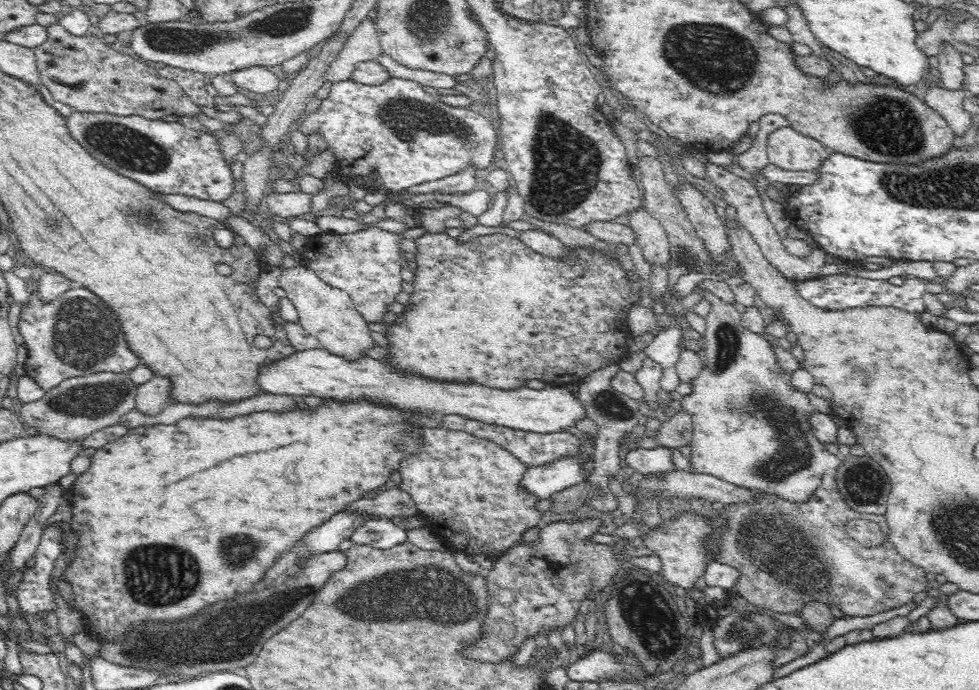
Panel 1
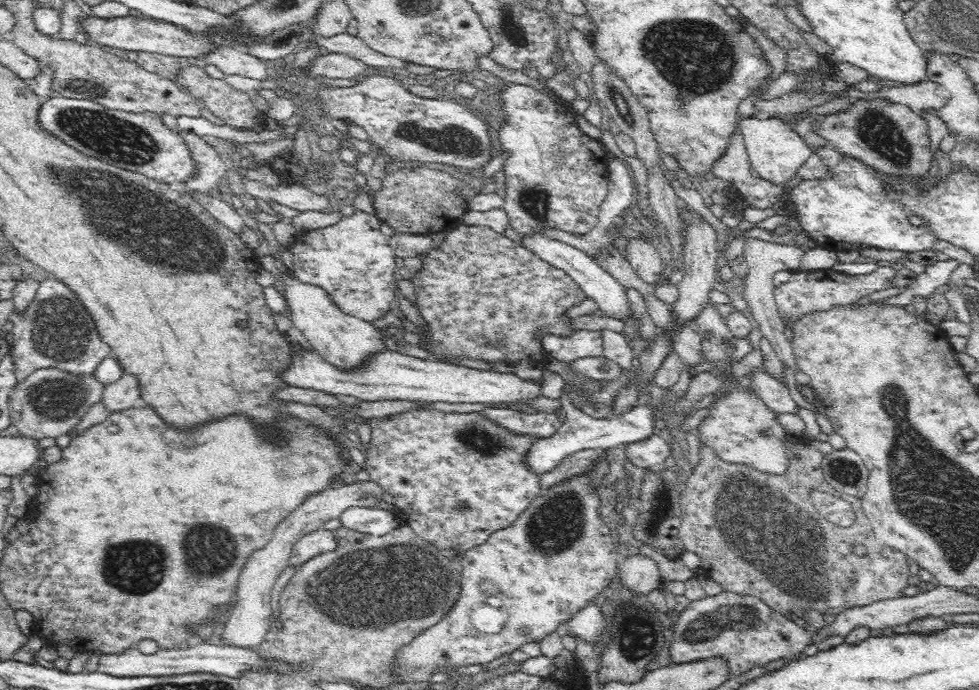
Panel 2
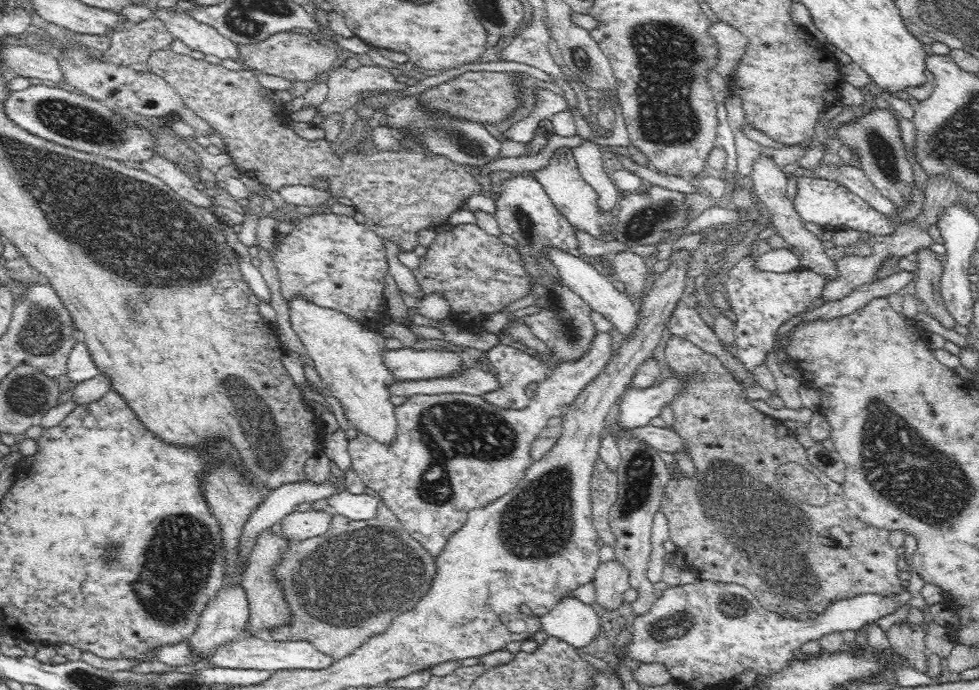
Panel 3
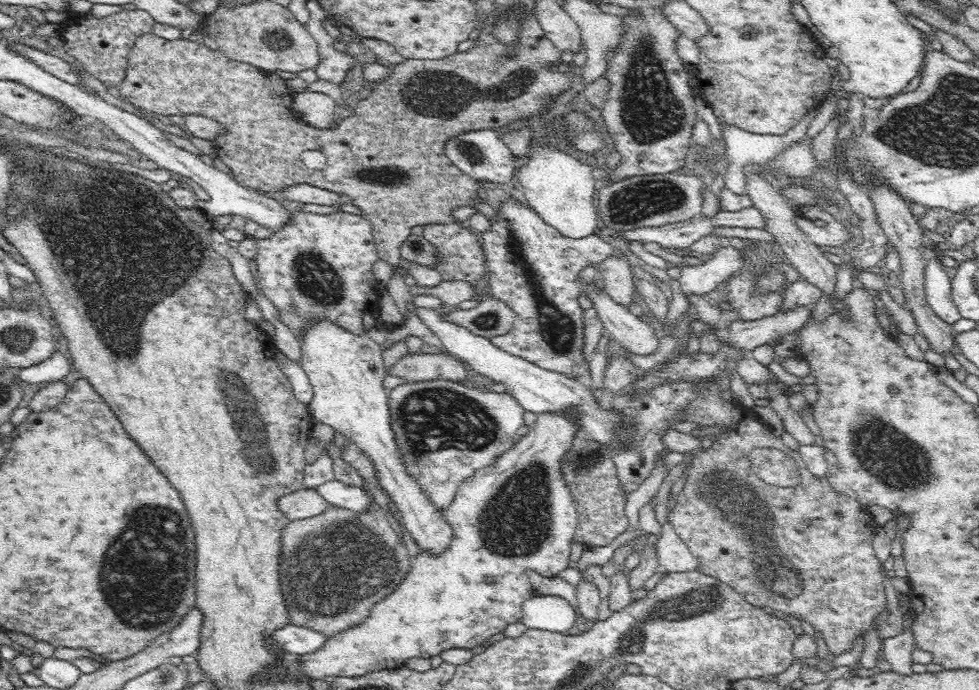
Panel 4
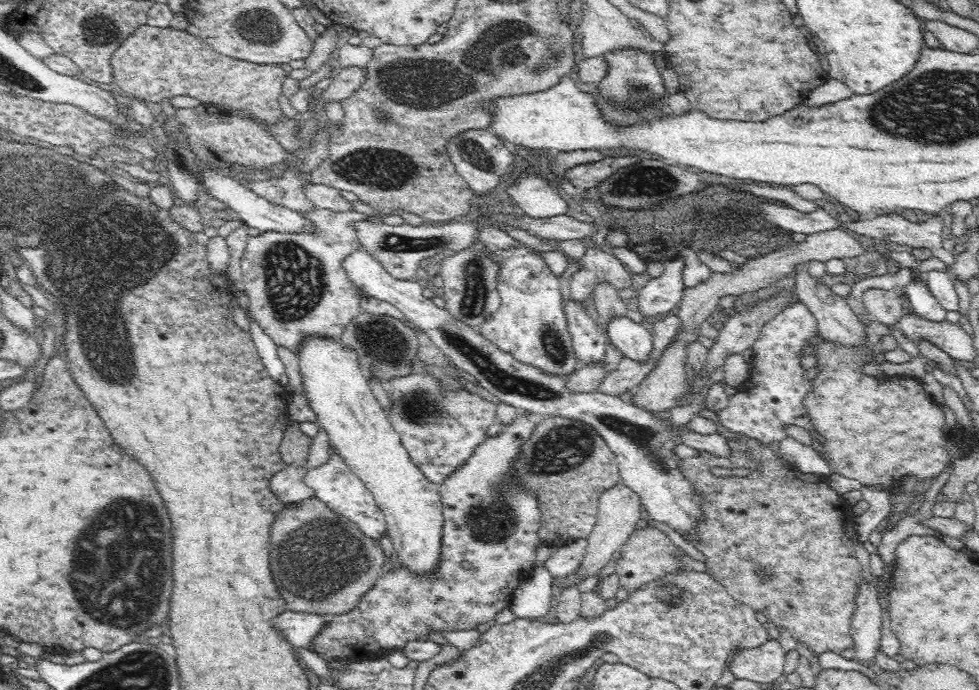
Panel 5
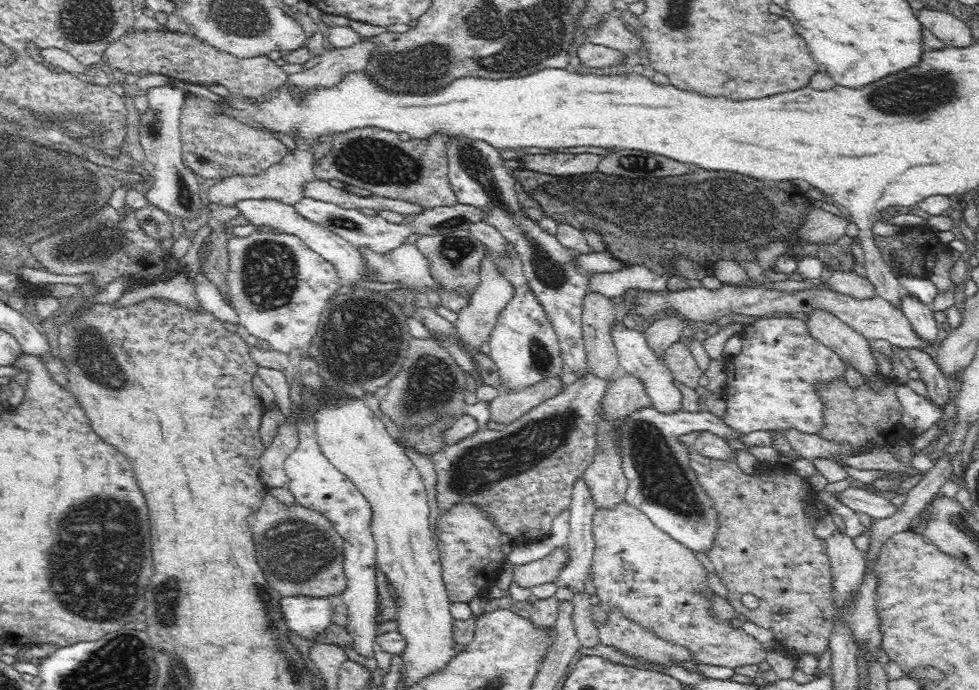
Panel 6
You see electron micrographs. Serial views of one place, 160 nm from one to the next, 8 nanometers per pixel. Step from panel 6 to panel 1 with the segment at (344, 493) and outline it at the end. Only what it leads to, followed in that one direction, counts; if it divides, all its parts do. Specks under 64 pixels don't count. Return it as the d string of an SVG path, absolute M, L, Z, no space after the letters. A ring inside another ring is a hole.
M383 517L366 518L352 530L351 542L366 544L374 548L391 547L406 539L405 528Z

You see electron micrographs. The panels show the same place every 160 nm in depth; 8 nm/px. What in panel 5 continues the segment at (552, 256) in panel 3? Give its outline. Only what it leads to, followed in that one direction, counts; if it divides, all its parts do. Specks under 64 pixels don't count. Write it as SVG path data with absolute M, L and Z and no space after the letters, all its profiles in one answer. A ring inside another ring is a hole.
M627 316L612 318L607 333L629 362L642 364L651 358L653 338L646 324L637 323Z

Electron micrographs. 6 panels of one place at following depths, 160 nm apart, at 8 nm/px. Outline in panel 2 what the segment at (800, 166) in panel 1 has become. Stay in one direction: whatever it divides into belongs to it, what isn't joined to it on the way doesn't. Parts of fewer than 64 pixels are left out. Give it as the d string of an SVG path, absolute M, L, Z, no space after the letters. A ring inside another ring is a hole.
M737 116L735 132L742 136L744 149L748 155L748 163L752 171L758 172L762 180L771 182L774 186L786 184L792 177L797 176L797 170L802 166L810 154L815 152L804 145L787 124L776 119L758 119L757 117L742 118Z

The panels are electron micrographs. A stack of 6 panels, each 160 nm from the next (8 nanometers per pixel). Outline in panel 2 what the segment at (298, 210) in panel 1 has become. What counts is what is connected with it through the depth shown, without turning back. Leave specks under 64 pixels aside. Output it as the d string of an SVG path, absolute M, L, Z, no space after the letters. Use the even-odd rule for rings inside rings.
M244 178L244 188L255 199L261 199L268 204L281 204L296 210L321 211L330 203L325 195L312 192L306 186L278 185L271 187L254 179Z

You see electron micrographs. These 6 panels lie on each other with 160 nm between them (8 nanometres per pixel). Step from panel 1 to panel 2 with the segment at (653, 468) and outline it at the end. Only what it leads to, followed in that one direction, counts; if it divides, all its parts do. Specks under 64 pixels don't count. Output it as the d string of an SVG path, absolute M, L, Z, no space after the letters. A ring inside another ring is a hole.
M657 433L647 434L645 439L626 443L626 458L636 467L648 470L655 466L663 466L672 455L669 444Z

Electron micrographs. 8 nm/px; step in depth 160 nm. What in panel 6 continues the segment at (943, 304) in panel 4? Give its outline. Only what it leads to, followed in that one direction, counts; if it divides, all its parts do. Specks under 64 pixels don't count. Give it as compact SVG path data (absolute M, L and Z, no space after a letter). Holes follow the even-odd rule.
M903 296L900 308L910 328L922 342L934 343L938 336L938 323L934 318L934 307L926 305L916 298Z

